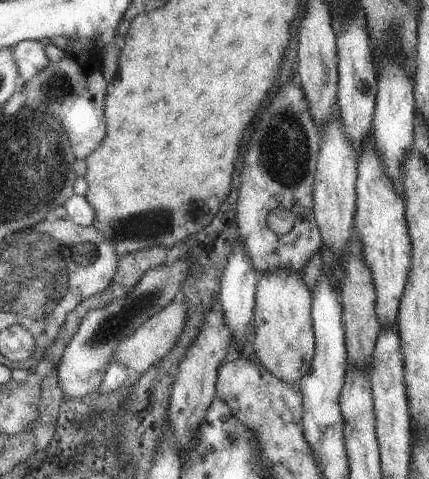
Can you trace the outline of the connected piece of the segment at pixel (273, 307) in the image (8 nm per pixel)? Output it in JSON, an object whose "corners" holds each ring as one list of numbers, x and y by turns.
{"corners":[[277,269,258,277,252,316,254,332,248,353,281,382,297,383,309,370,314,355,310,304,310,290,303,284,299,272]]}

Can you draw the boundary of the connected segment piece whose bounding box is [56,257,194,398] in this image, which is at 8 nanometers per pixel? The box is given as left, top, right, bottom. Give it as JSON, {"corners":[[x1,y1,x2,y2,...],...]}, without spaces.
{"corners":[[178,257,171,264,163,263,146,270,125,295,102,307,89,309,83,315,77,330,66,342,56,371,58,387,63,396,77,398,96,390,118,342,178,297,180,285,191,265,194,265,193,258]]}

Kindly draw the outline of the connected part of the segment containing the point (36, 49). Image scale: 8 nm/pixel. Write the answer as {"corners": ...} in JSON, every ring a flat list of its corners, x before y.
{"corners":[[21,41,12,46,14,58,20,77,28,81,37,71,48,65,44,46,39,41]]}

